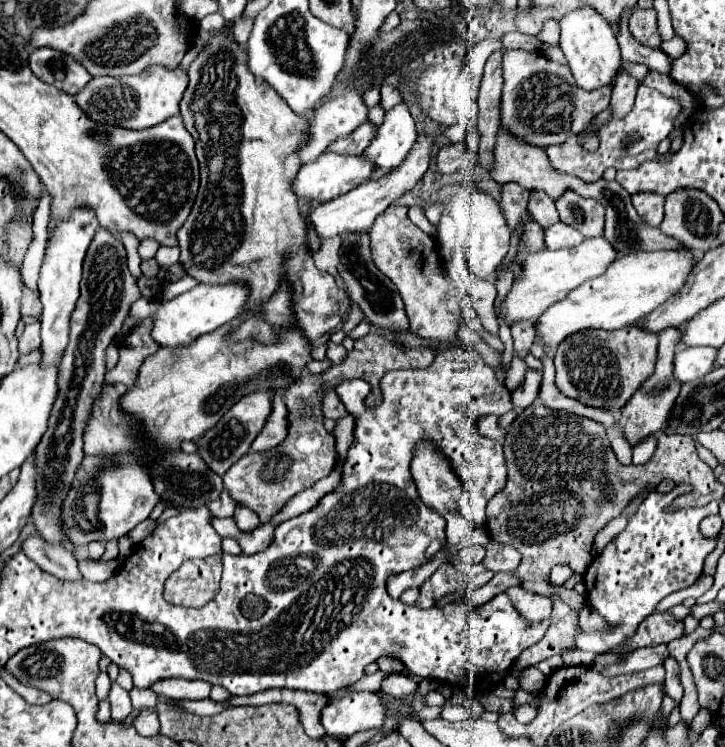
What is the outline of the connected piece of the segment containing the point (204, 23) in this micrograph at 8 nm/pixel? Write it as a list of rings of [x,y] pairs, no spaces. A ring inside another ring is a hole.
[[[219,13],[206,15],[197,22],[198,30],[202,32],[209,32],[213,30],[220,30],[226,26],[224,18]]]

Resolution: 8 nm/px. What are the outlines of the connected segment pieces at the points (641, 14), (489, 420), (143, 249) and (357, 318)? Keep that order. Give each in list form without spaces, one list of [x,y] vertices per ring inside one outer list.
[[[636,9],[630,17],[630,33],[644,45],[648,47],[660,47],[662,39],[658,35],[658,25],[656,25],[656,11],[644,11]]]
[[[486,415],[486,417],[480,417],[476,421],[476,427],[480,431],[480,435],[484,437],[492,437],[494,440],[501,441],[506,435],[506,431],[501,429],[498,424],[498,417],[495,415]]]
[[[144,239],[144,241],[140,241],[138,253],[140,253],[142,259],[152,259],[156,255],[156,249],[158,249],[156,239]]]
[[[352,305],[352,307],[350,307],[350,313],[348,313],[348,321],[342,325],[342,331],[344,331],[346,335],[350,335],[350,331],[362,321],[362,317],[364,317],[362,311],[360,311],[356,305]]]

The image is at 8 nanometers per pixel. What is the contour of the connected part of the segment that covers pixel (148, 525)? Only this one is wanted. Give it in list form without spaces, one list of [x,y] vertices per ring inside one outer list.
[[[146,519],[146,521],[142,521],[138,527],[134,527],[134,531],[130,531],[128,537],[130,537],[134,543],[140,543],[142,539],[146,539],[146,537],[154,531],[154,525],[156,525],[156,521]]]

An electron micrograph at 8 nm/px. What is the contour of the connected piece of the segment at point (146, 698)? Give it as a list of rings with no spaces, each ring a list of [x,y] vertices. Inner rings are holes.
[[[132,689],[130,691],[130,699],[132,699],[132,707],[134,709],[138,709],[138,707],[148,707],[148,709],[154,709],[154,705],[160,701],[160,697],[154,693],[154,691],[150,691],[150,689]]]

